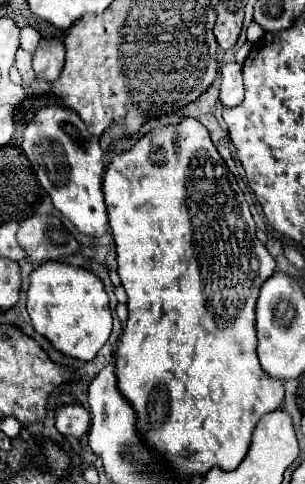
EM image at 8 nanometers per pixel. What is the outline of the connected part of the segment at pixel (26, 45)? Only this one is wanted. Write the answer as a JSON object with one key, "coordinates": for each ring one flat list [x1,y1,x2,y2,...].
{"coordinates":[[23,27,21,29,21,49,33,53,37,49,37,45,39,45,39,39,41,37,33,27]]}

